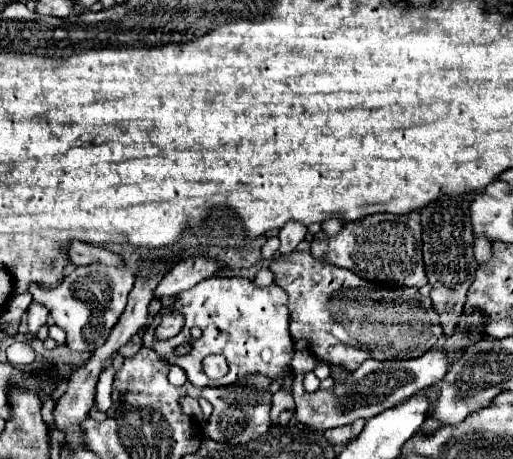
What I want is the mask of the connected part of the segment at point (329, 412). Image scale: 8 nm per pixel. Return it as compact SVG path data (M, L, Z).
M434 348L414 360L390 360L390 362L366 360L342 384L336 384L330 390L316 390L314 394L308 394L302 388L302 380L298 376L292 384L292 396L296 402L296 420L316 430L348 426L358 418L372 418L388 408L394 408L400 402L408 400L418 390L438 384L446 372L448 372L446 354L442 348Z

